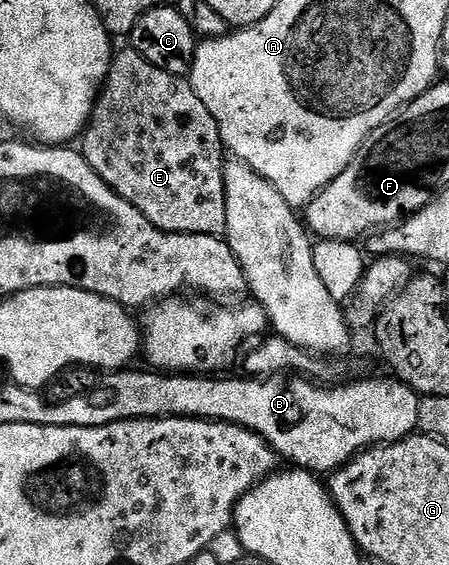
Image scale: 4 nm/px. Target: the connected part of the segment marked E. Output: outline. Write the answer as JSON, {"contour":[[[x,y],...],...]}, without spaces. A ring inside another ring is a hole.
{"contour":[[[125,51],[113,57],[106,83],[94,102],[90,120],[80,137],[82,155],[88,166],[104,178],[106,185],[140,210],[152,226],[165,232],[225,237],[228,214],[222,160],[224,145],[216,118],[208,114],[208,106],[200,102],[189,79],[168,74],[168,70],[160,70],[160,66],[152,66],[152,62],[138,52]]]}

